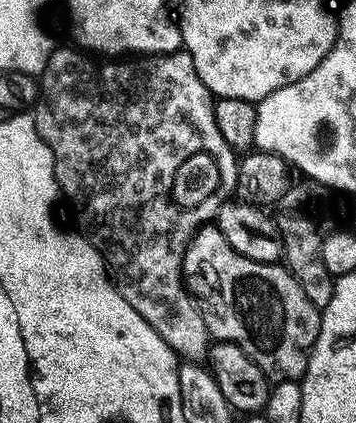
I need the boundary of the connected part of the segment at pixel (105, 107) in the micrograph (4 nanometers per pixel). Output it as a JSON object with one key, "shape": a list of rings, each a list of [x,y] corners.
{"shape":[[[52,48],[47,65],[41,74],[41,100],[33,113],[41,139],[53,151],[55,178],[59,180],[62,196],[64,198],[67,196],[75,204],[75,209],[79,212],[79,221],[83,224],[82,232],[90,240],[98,243],[97,248],[103,254],[108,270],[113,274],[115,286],[119,289],[120,295],[133,307],[133,311],[137,311],[137,315],[141,315],[141,319],[149,323],[149,327],[153,327],[153,331],[157,331],[157,335],[161,335],[161,339],[165,339],[168,347],[184,362],[206,362],[213,338],[207,330],[207,324],[195,298],[191,296],[185,284],[185,258],[188,256],[191,238],[195,236],[196,231],[214,222],[219,216],[220,207],[226,201],[232,200],[236,192],[239,184],[236,150],[231,149],[229,143],[225,143],[221,131],[217,131],[213,95],[207,90],[205,83],[201,83],[197,67],[193,67],[193,59],[187,52],[135,55],[130,59],[107,59],[104,60],[107,61],[104,65],[95,65],[94,56],[88,55],[82,48],[75,48]]]}

